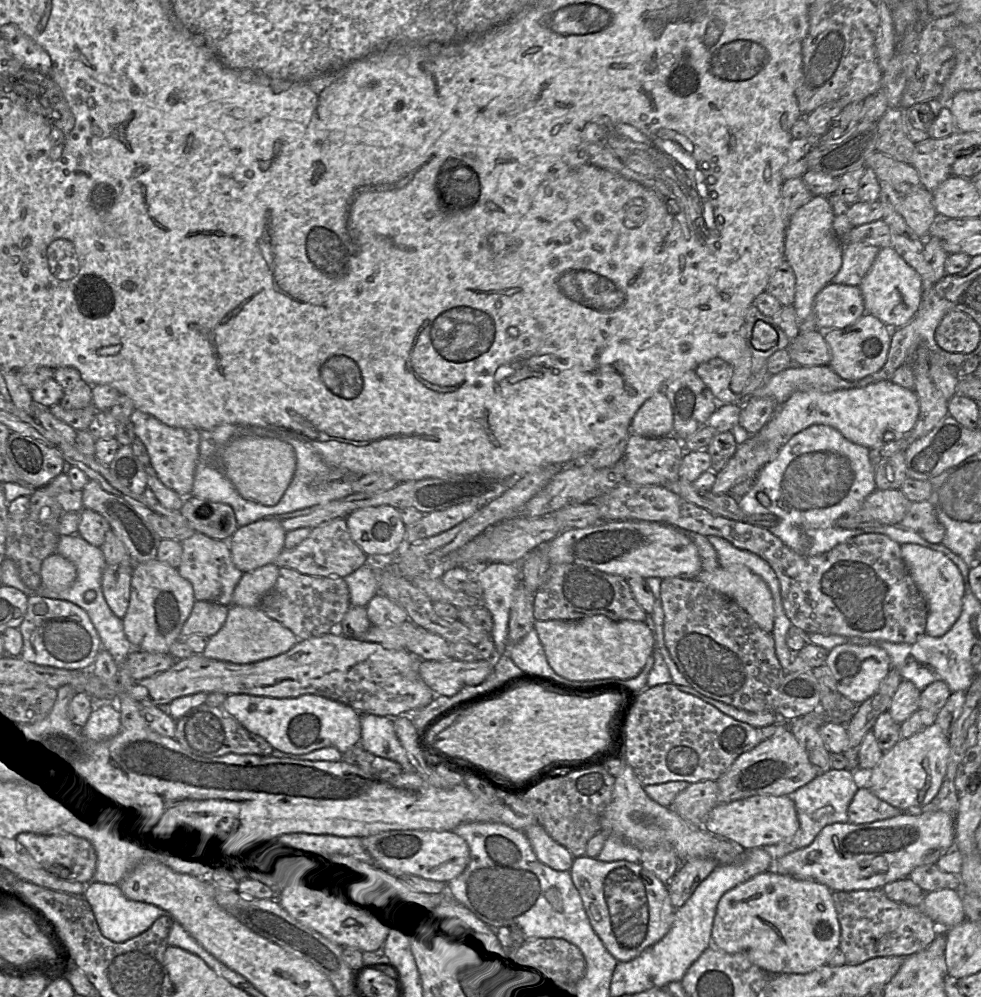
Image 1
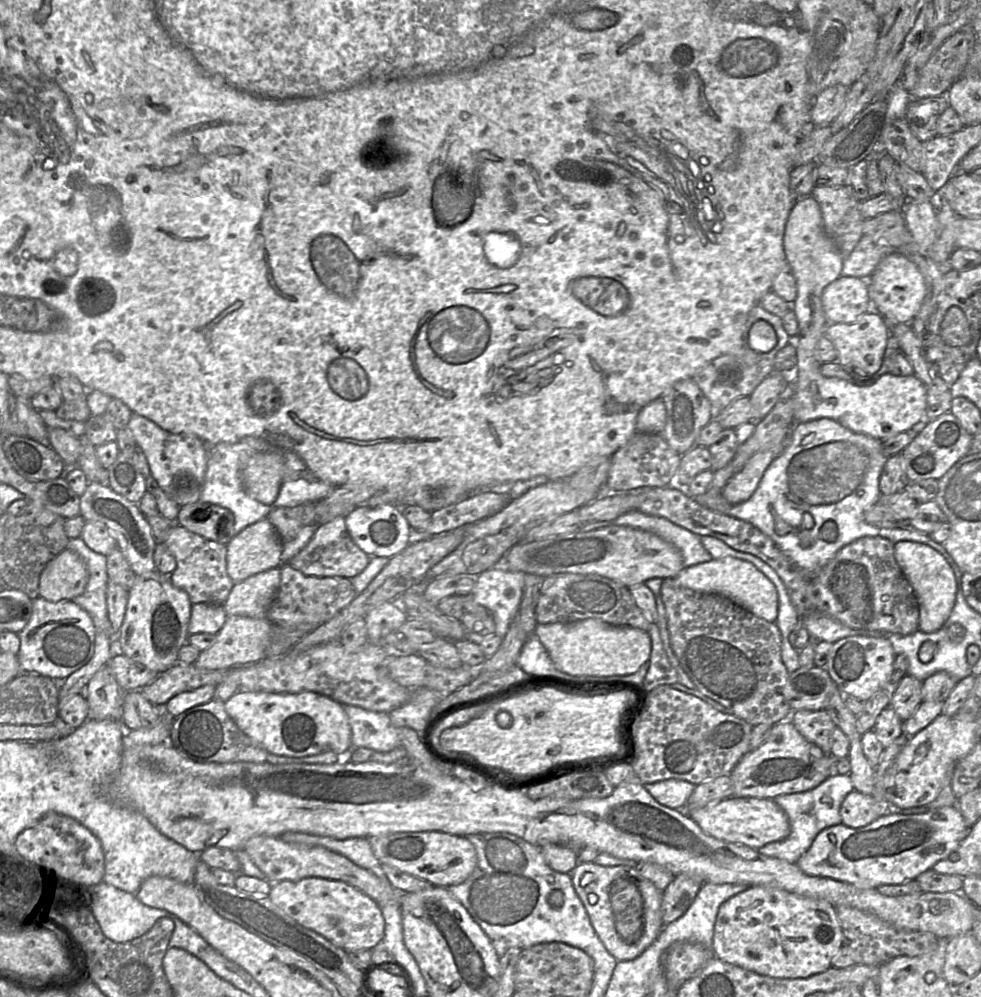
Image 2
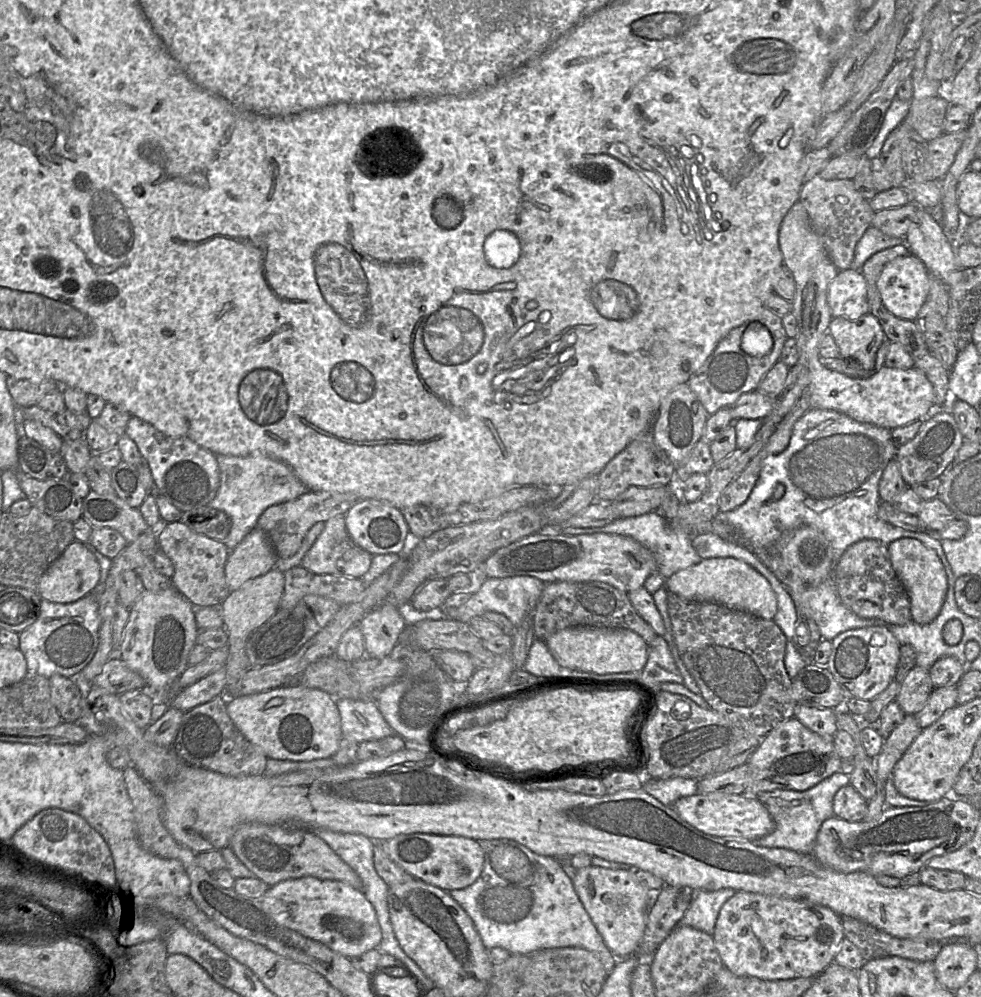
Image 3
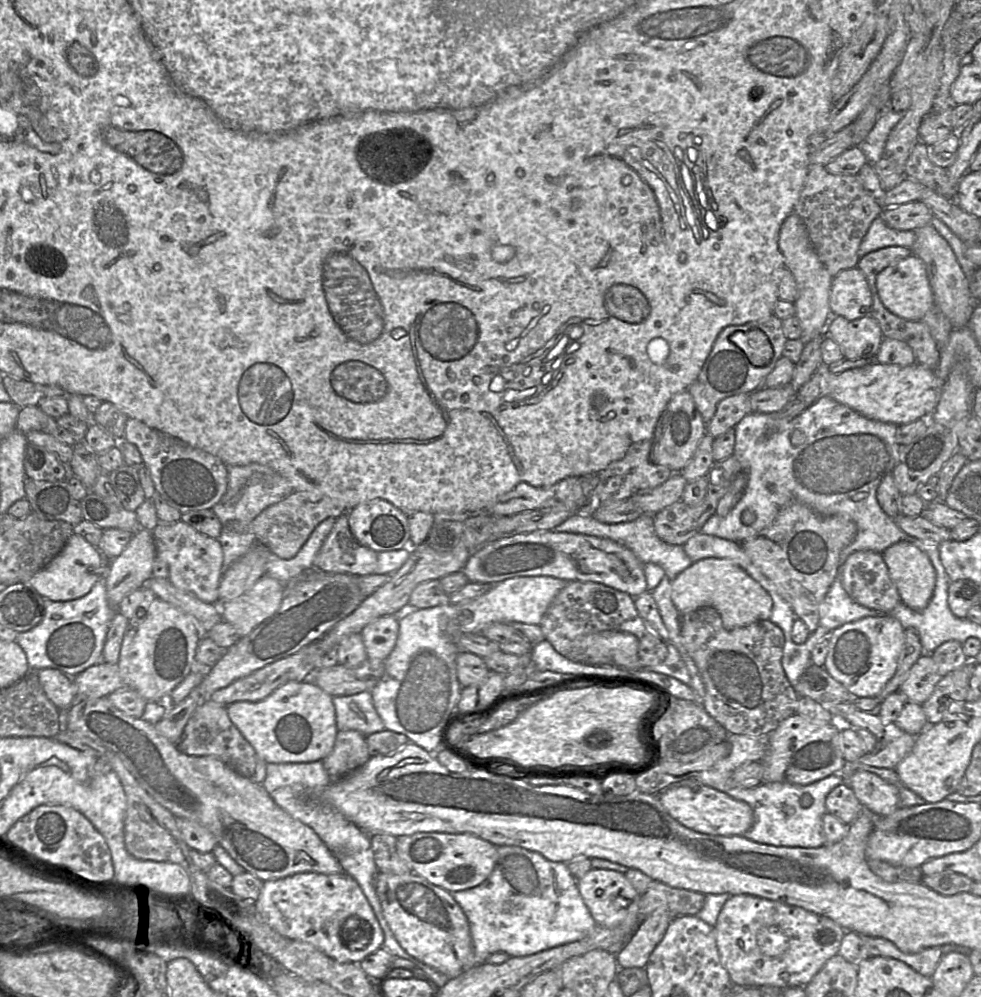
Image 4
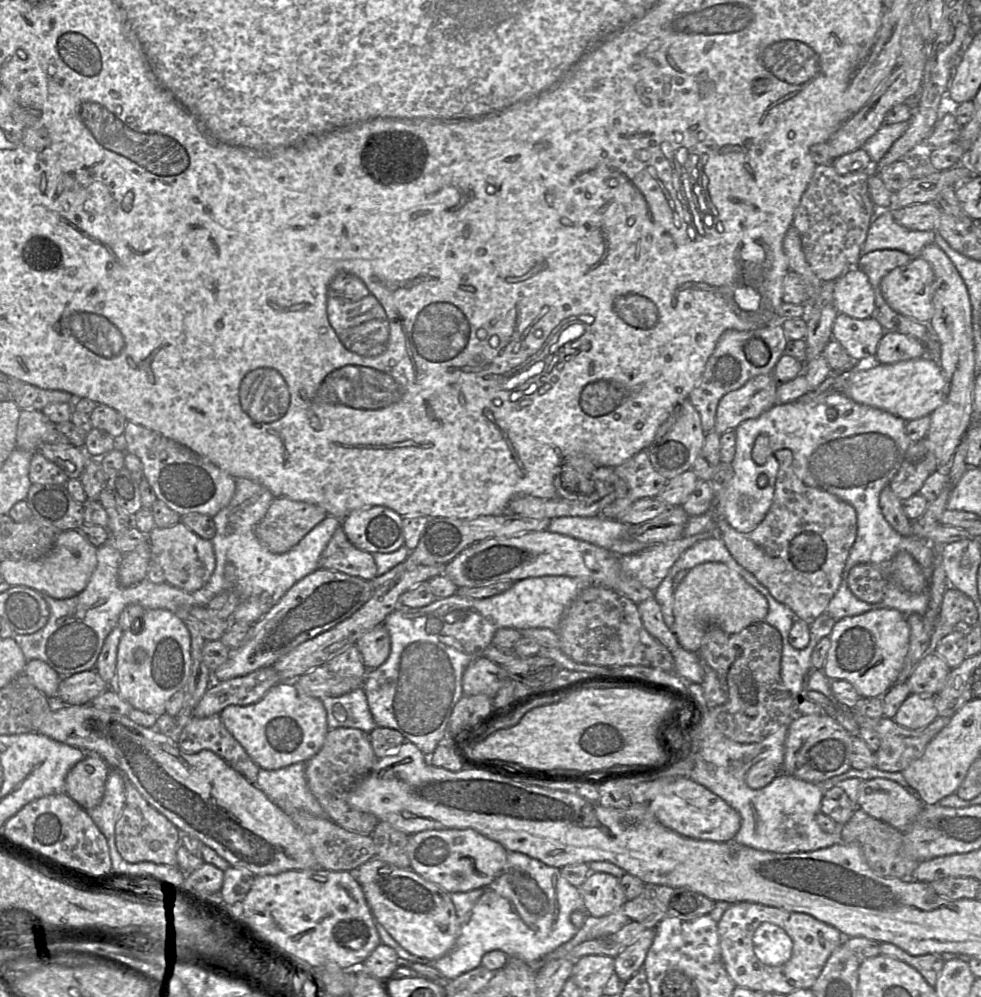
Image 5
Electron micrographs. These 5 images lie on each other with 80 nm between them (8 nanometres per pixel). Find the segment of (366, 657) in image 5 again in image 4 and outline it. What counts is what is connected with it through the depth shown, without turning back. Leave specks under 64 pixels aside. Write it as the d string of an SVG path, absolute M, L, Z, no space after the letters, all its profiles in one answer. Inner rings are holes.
M390 615L375 619L361 631L367 659L385 661L395 647L399 616Z

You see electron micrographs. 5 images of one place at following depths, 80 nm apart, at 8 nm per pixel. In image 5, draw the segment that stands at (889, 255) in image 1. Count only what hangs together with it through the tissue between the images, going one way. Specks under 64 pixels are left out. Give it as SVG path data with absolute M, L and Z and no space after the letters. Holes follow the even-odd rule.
M921 257L890 271L881 280L880 288L888 305L896 312L920 323L929 323L934 314L933 290L935 276L931 265Z

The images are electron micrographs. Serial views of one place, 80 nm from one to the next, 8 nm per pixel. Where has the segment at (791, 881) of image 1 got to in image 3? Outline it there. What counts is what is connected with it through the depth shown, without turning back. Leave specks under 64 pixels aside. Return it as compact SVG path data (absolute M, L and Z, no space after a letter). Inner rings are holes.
M737 891L721 907L713 940L724 967L736 976L765 980L816 977L833 961L844 938L842 917L832 909L799 899Z

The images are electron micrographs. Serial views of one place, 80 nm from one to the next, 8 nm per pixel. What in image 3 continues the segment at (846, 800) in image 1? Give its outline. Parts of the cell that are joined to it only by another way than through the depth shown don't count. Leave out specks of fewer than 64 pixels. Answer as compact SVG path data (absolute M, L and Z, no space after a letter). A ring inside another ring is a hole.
M836 772L805 791L773 790L750 795L767 808L775 823L775 829L772 833L754 842L762 847L785 848L804 854L812 853L822 823L834 816L833 798L836 792L849 783L849 775Z

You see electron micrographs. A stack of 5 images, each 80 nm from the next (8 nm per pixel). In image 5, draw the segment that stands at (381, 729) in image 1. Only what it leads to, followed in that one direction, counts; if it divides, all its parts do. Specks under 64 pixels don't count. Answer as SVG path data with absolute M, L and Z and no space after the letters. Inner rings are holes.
M362 688L338 697L326 697L321 701L327 713L329 730L339 727L356 728L369 734L378 727Z

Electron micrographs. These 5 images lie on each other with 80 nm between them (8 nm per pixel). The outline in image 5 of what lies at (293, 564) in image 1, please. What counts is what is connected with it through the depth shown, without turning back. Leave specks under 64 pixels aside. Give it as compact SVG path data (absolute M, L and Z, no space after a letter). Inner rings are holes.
M341 525L322 552L319 568L357 576L368 582L378 576L372 554L357 549L348 540Z

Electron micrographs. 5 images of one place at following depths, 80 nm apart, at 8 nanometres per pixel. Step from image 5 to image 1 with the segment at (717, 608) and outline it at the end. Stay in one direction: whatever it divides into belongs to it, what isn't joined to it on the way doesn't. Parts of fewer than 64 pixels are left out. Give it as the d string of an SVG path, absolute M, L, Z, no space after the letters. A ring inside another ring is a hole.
M744 566L719 567L714 571L701 571L698 579L726 595L743 608L766 632L774 626L774 603L765 581Z

